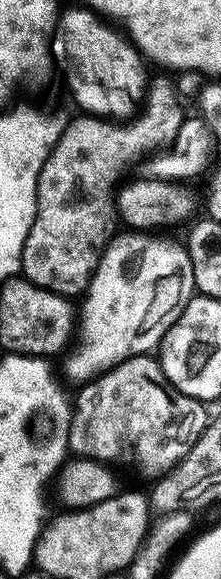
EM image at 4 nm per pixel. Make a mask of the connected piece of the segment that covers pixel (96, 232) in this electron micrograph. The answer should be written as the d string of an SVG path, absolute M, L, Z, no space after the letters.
M157 77L148 82L145 100L139 112L124 123L114 123L92 115L80 115L66 124L56 147L43 163L43 171L37 177L37 214L31 223L31 231L23 243L21 273L31 284L57 293L61 297L77 299L88 290L89 282L97 271L105 248L115 236L115 190L121 176L136 166L146 155L156 154L170 146L187 118L181 106L181 97L169 77Z

